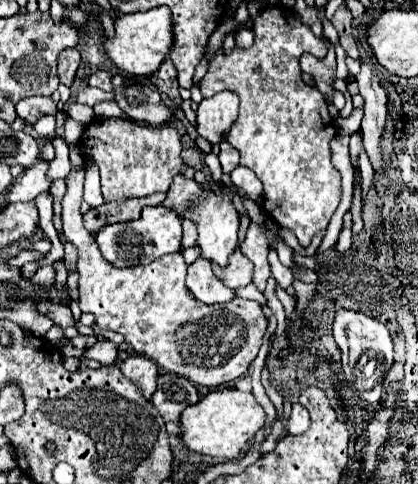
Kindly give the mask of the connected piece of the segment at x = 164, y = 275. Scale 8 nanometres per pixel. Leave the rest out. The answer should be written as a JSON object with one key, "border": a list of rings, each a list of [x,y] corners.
{"border":[[[72,169],[66,177],[66,195],[62,201],[62,223],[66,237],[78,247],[78,289],[80,289],[80,309],[88,311],[96,317],[96,325],[108,331],[118,331],[126,337],[126,343],[134,347],[138,355],[144,355],[156,361],[164,371],[182,375],[192,383],[202,387],[218,387],[222,383],[234,381],[246,373],[248,365],[256,359],[258,349],[262,345],[262,335],[266,331],[266,317],[262,307],[256,301],[232,299],[224,305],[204,305],[198,299],[192,299],[192,293],[184,285],[184,259],[182,253],[164,255],[152,261],[148,267],[132,267],[132,269],[116,269],[110,263],[104,263],[100,249],[96,249],[96,241],[82,225],[82,187],[84,187],[84,169]]]}

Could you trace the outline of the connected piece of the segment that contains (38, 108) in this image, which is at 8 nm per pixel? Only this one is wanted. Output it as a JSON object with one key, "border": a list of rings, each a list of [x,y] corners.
{"border":[[[28,97],[16,105],[16,117],[34,125],[42,115],[56,115],[56,103],[50,97]]]}

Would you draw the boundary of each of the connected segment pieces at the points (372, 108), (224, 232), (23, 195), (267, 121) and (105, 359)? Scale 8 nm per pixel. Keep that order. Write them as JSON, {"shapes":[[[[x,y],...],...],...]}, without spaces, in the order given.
{"shapes":[[[[362,63],[362,71],[356,79],[360,87],[360,95],[364,97],[364,119],[362,119],[362,143],[370,157],[370,163],[376,173],[382,169],[382,153],[380,153],[380,137],[384,133],[386,121],[386,93],[382,89],[380,79],[376,77],[374,69]]],[[[183,174],[176,175],[173,179],[168,197],[162,203],[164,207],[170,207],[180,215],[180,219],[192,219],[198,229],[196,245],[200,247],[202,259],[210,263],[218,263],[220,267],[228,265],[230,253],[238,247],[238,211],[230,199],[224,199],[216,193],[205,193],[195,180],[188,180]]],[[[38,159],[32,167],[24,169],[24,173],[14,179],[12,187],[6,191],[6,201],[12,203],[12,201],[32,201],[38,193],[42,191],[48,191],[52,181],[46,177],[46,169],[48,169],[48,163]]],[[[278,5],[266,7],[260,11],[254,23],[254,45],[248,49],[234,47],[230,53],[224,53],[220,47],[216,55],[210,59],[210,69],[206,77],[200,81],[200,91],[204,99],[220,93],[232,91],[240,97],[238,119],[232,123],[226,141],[240,151],[240,165],[252,169],[256,177],[264,185],[264,201],[262,207],[268,215],[280,225],[290,229],[302,247],[308,247],[312,237],[328,227],[330,217],[334,215],[340,203],[340,173],[334,169],[330,161],[330,141],[336,137],[334,121],[328,113],[328,105],[324,95],[302,81],[300,57],[304,53],[324,57],[326,45],[312,33],[308,25],[304,25],[296,13],[282,9]]],[[[96,341],[92,347],[86,347],[82,353],[84,359],[98,359],[102,365],[114,365],[118,357],[118,347],[110,341]]]]}

